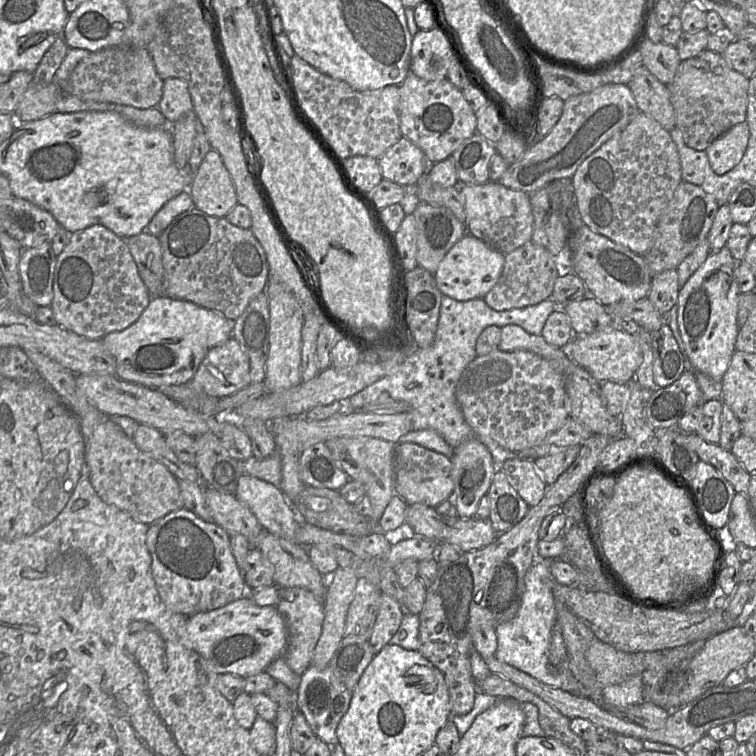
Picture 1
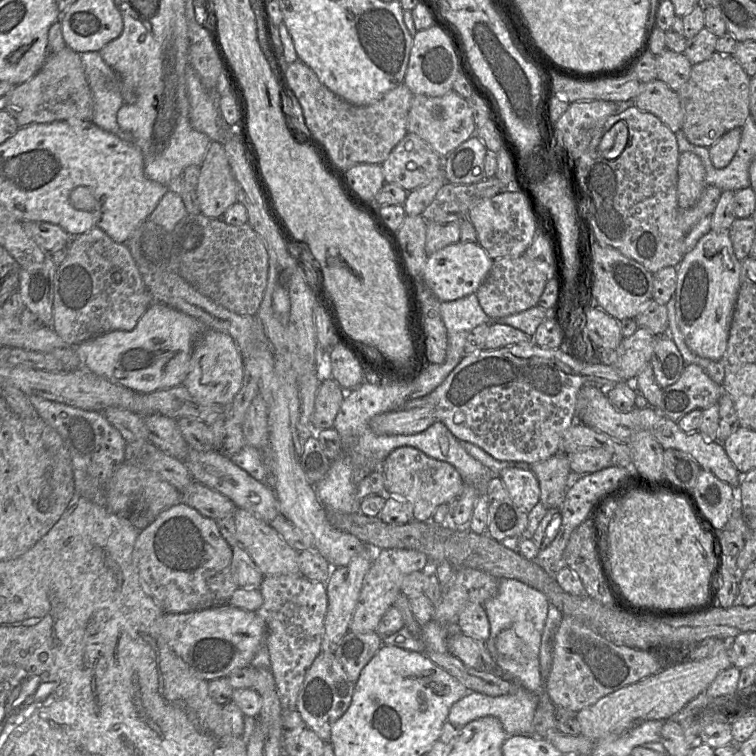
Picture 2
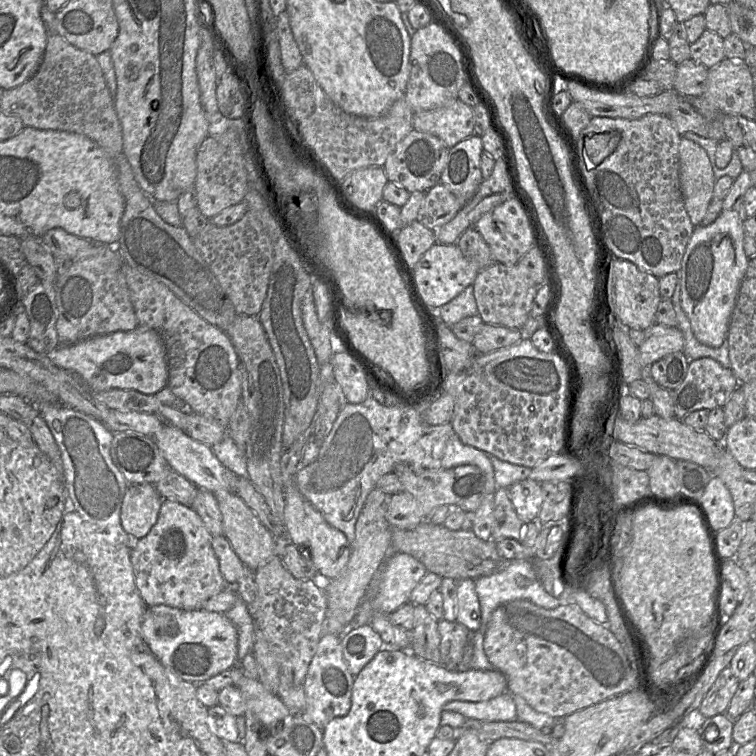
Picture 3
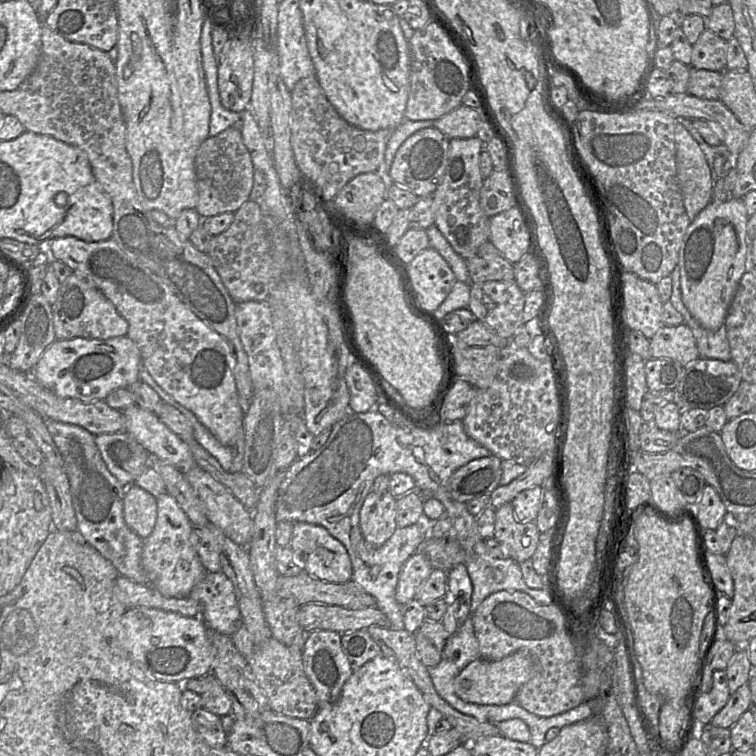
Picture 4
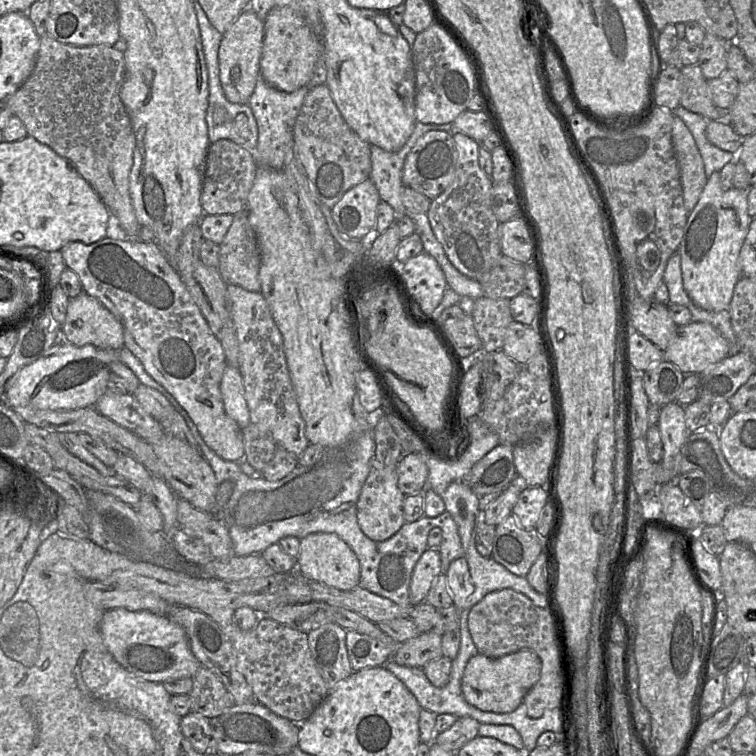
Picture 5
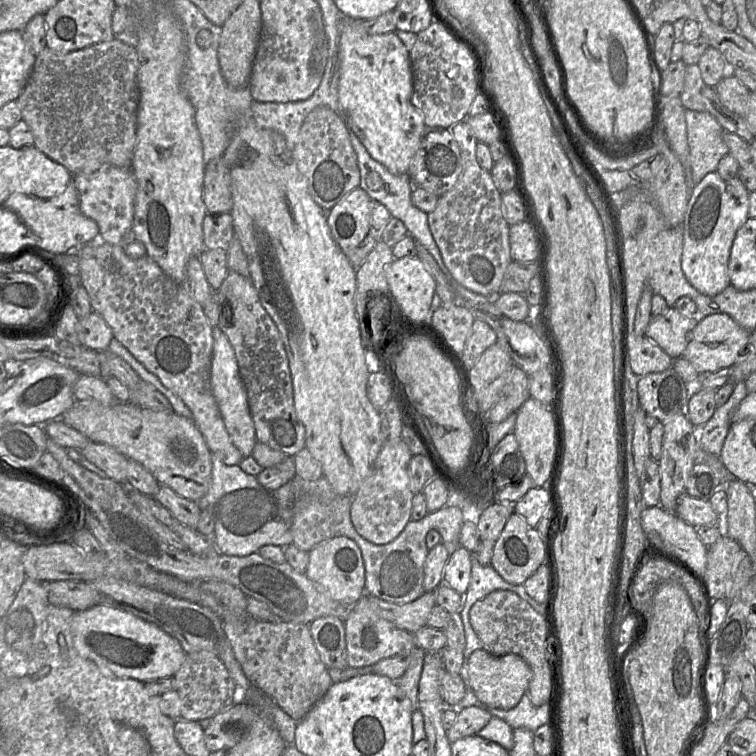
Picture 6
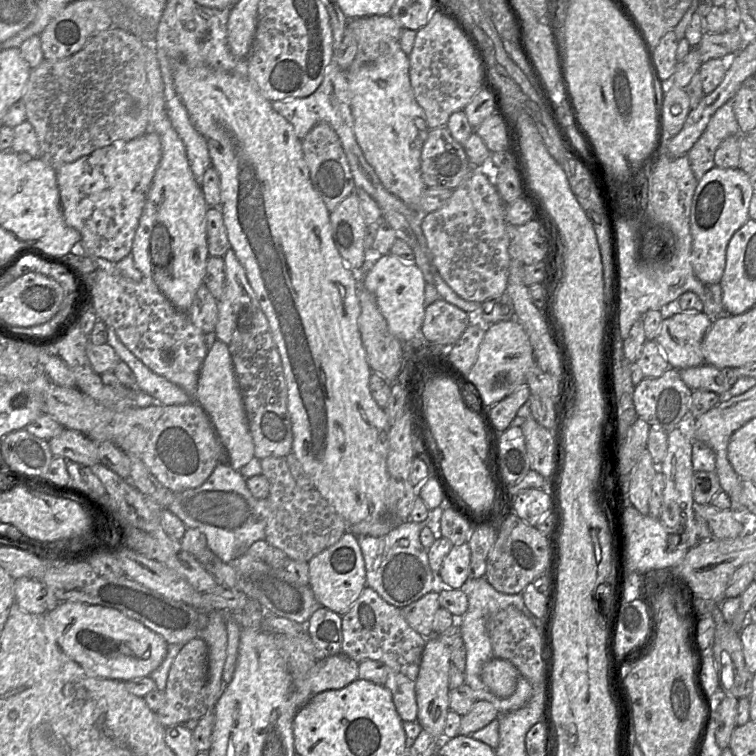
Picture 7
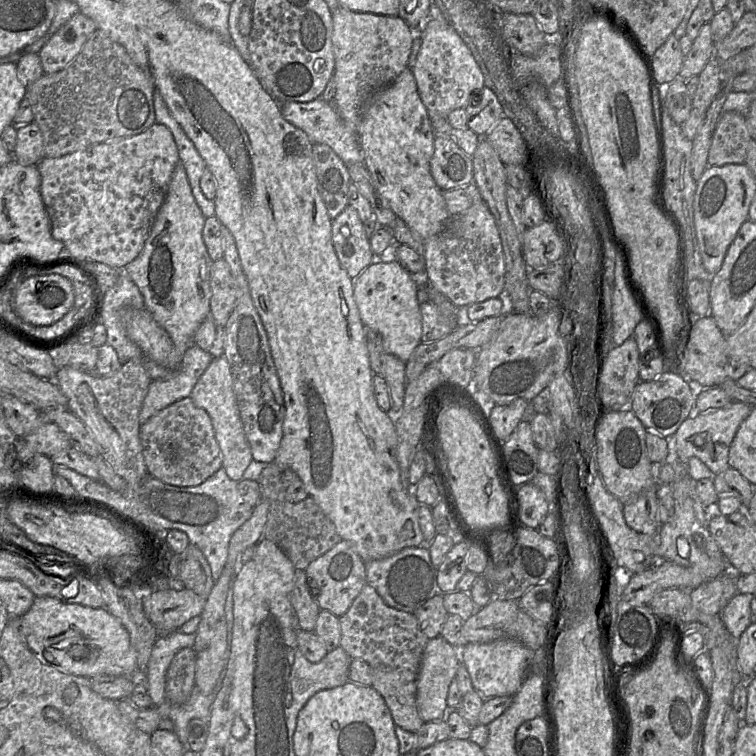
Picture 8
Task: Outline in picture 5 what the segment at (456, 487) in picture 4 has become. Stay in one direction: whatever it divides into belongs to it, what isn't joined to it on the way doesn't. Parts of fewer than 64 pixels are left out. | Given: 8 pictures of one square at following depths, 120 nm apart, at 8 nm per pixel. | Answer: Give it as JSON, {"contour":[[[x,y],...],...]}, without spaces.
{"contour":[[[500,444],[475,463],[468,474],[468,485],[479,498],[502,492],[516,478],[513,446]]]}

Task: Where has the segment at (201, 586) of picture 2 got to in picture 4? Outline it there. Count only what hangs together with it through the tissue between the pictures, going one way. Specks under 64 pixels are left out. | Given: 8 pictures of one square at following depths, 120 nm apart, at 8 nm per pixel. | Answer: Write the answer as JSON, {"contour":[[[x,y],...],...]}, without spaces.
{"contour":[[[167,492],[158,495],[156,501],[157,520],[153,532],[145,539],[141,565],[150,578],[151,586],[158,592],[167,597],[185,598],[207,573],[190,541],[194,526],[176,499]]]}

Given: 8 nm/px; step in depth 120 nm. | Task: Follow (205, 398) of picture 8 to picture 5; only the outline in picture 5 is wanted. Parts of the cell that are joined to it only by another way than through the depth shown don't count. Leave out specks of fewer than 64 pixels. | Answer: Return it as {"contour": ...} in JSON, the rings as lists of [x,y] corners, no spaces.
{"contour":[[[227,365],[221,382],[220,392],[226,414],[235,420],[241,429],[250,422],[250,411],[245,397],[245,388],[238,368]]]}

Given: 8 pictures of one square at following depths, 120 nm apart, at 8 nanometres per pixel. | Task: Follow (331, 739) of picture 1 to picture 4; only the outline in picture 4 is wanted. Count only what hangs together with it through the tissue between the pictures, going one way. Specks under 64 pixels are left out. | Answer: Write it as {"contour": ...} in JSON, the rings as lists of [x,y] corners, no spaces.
{"contour":[[[327,630],[315,631],[310,633],[302,651],[305,672],[314,686],[317,700],[319,702],[319,709],[320,704],[331,704],[339,699],[344,684],[353,673],[349,661],[343,651],[341,639],[342,634],[338,632]]]}

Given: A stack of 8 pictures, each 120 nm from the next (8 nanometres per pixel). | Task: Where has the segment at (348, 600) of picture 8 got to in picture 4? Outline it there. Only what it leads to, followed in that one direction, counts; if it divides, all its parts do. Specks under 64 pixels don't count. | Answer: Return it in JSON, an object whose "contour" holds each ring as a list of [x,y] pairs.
{"contour":[[[306,522],[294,523],[290,547],[297,565],[310,576],[334,584],[343,584],[352,579],[352,562],[346,547],[325,527]]]}

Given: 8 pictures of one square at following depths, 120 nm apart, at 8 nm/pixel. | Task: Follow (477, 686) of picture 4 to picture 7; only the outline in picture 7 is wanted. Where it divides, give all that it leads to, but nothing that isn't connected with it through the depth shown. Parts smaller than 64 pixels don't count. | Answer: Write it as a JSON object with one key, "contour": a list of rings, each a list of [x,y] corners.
{"contour":[[[495,657],[486,662],[481,670],[483,683],[500,698],[509,697],[514,693],[520,676],[520,672],[512,663]]]}

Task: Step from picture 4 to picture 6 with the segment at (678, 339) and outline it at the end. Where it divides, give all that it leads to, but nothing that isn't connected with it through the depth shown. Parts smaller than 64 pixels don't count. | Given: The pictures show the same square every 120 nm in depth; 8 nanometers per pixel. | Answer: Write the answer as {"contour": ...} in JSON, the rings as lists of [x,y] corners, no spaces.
{"contour":[[[718,313],[700,318],[690,334],[682,357],[700,373],[713,373],[733,366],[743,355],[751,332],[739,326],[729,315]]]}

